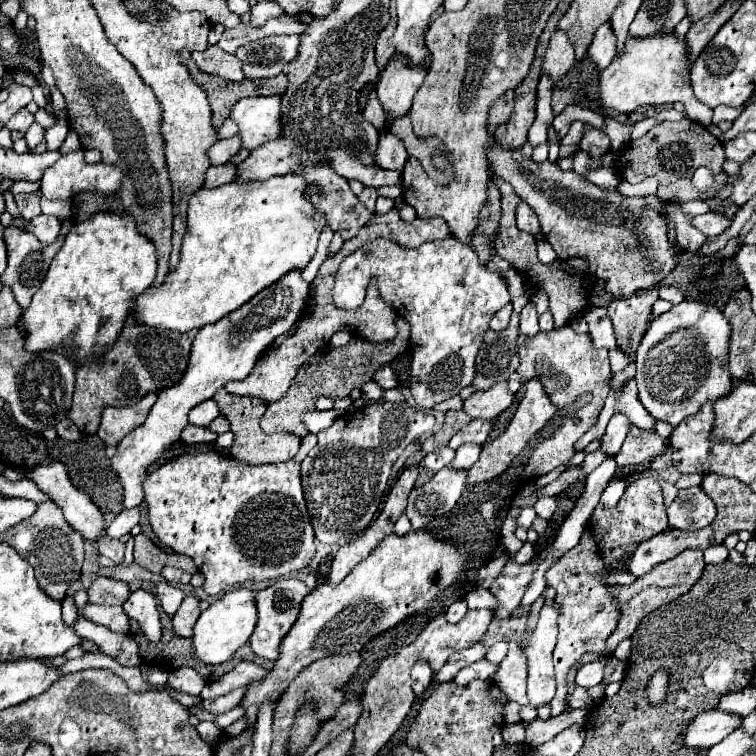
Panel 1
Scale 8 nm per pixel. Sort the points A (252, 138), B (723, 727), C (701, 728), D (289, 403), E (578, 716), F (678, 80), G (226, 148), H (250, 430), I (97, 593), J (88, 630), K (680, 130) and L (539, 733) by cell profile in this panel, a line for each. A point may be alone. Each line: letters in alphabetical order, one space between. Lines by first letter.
A
B C
D
E L
F
G
H
I
J
K

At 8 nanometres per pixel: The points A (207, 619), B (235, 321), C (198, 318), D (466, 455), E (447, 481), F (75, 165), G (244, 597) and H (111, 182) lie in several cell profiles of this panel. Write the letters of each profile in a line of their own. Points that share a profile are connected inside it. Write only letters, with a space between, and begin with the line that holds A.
A G
B
C
D
E
F H

